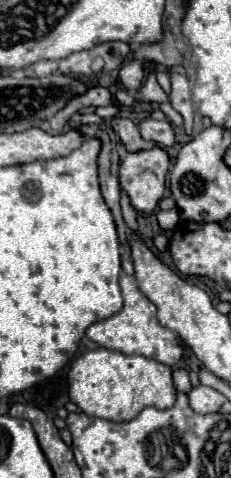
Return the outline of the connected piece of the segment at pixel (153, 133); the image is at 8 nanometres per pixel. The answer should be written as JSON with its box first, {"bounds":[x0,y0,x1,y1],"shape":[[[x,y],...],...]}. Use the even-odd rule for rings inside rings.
{"bounds":[140,119,174,147],"shape":[[[144,119],[140,123],[140,133],[142,139],[154,141],[160,147],[172,147],[174,141],[174,131],[168,121],[156,121],[156,119]]]}

